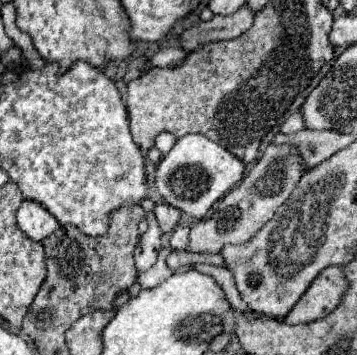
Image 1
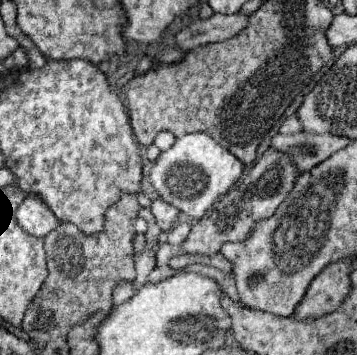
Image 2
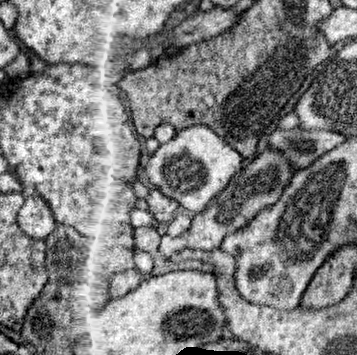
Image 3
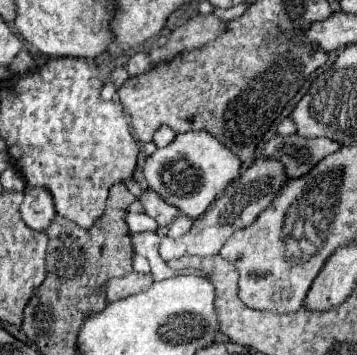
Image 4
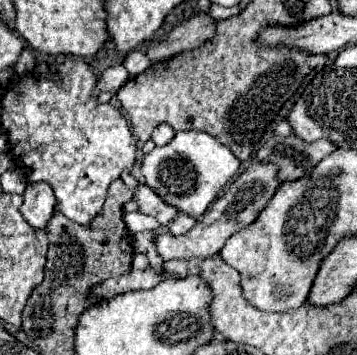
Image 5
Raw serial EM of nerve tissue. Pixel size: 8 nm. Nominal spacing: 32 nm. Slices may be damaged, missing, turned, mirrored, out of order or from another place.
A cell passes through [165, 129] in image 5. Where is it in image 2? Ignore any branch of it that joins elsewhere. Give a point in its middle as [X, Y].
[164, 140]

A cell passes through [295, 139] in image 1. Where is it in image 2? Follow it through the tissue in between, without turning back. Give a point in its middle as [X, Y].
[306, 150]

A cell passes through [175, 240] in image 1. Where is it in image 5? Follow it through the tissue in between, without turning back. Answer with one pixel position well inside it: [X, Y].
[184, 223]

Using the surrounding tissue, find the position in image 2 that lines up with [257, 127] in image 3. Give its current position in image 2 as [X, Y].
[256, 132]

